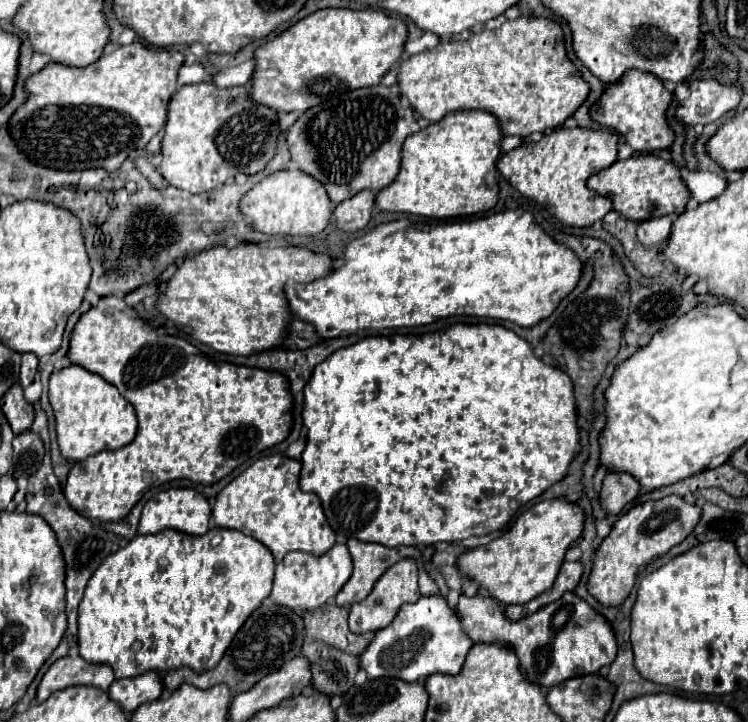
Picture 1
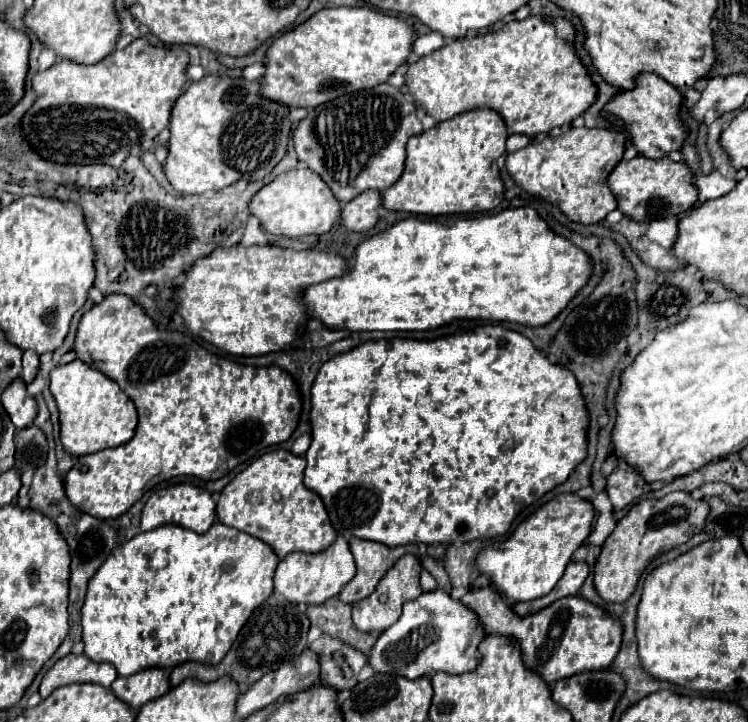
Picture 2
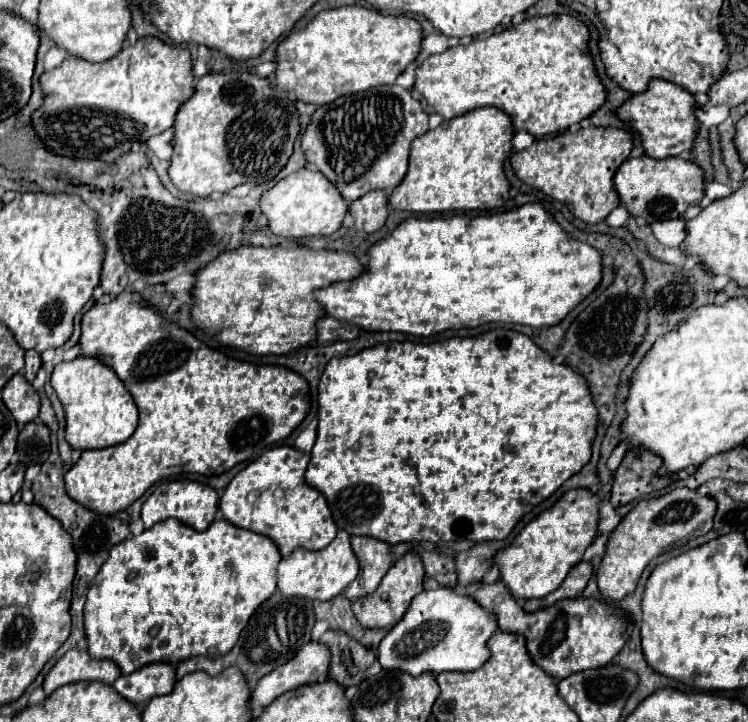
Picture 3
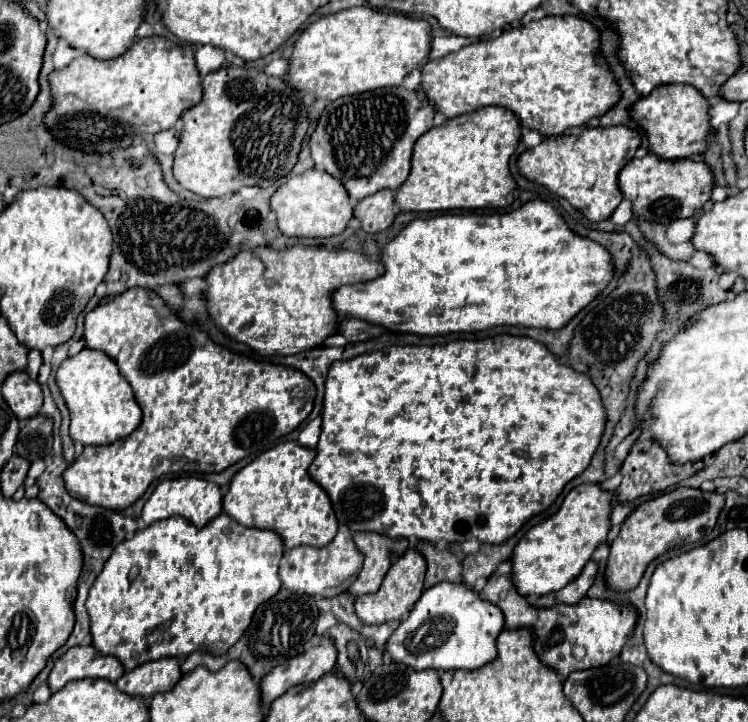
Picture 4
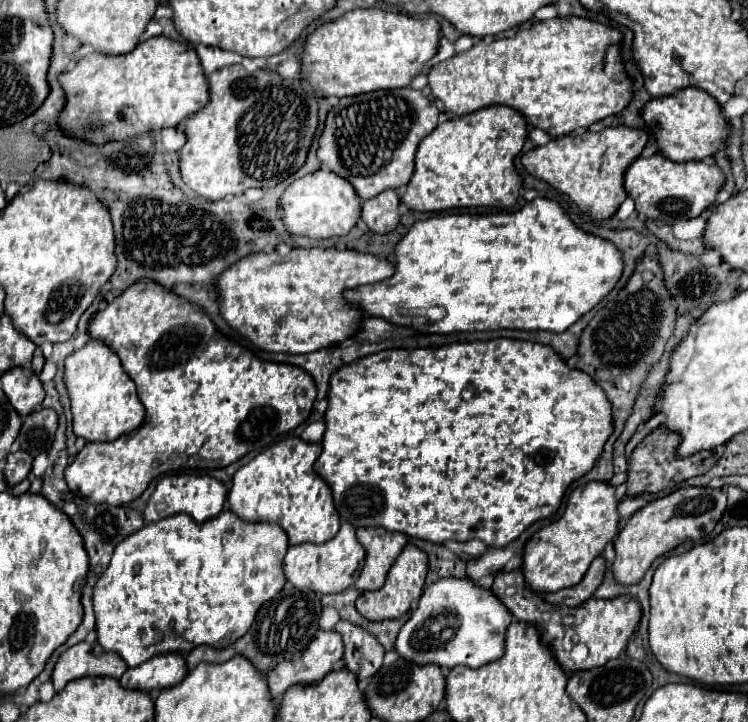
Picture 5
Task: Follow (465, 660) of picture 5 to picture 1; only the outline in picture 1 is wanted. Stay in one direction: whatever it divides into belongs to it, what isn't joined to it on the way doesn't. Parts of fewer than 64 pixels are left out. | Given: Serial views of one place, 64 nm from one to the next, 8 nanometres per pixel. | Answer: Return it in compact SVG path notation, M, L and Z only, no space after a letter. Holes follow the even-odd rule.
M422 596L414 604L404 604L386 628L378 630L368 648L358 656L368 678L402 678L406 682L424 680L436 672L458 674L474 642L462 632L458 616L442 596Z

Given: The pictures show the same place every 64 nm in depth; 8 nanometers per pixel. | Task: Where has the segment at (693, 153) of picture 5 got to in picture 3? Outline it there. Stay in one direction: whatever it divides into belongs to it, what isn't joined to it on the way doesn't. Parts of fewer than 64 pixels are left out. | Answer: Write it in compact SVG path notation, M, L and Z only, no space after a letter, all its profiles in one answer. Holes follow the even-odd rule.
M654 78L644 92L632 94L622 106L616 108L614 114L620 122L628 124L626 128L634 130L640 136L644 152L652 158L668 158L688 152L698 132L698 120L694 116L694 96L688 90L660 78Z

